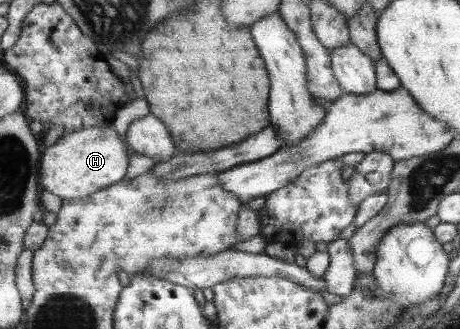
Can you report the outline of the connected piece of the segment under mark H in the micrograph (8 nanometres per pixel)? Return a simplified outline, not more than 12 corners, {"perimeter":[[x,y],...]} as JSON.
{"perimeter":[[112,124],[45,149],[41,190],[71,200],[118,184],[129,153]]}

